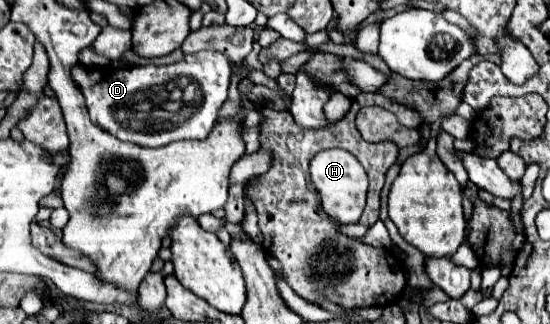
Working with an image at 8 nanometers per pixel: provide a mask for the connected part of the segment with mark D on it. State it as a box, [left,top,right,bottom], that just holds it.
[71,51,233,147]

